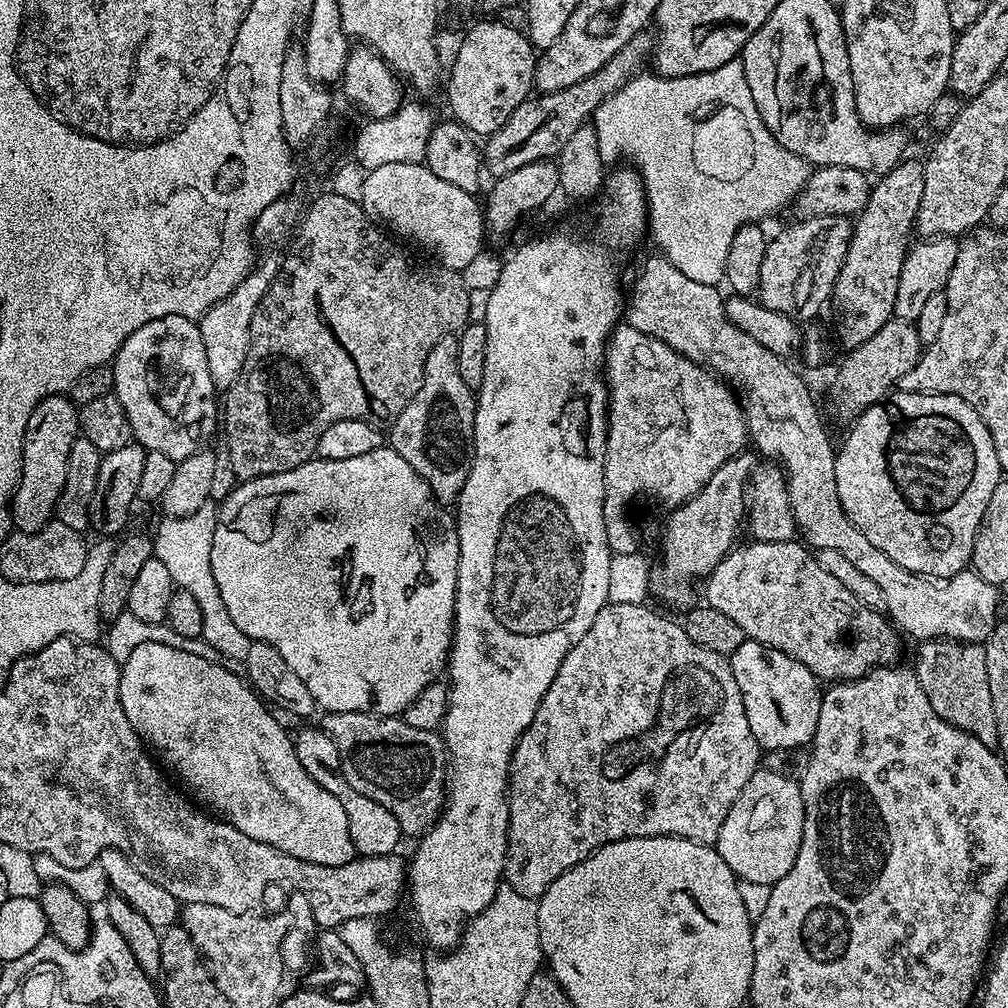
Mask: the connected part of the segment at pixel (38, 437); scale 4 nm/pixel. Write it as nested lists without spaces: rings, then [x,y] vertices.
[[[67,395],[47,396],[30,414],[24,435],[22,474],[12,495],[10,511],[17,532],[37,532],[52,523],[56,503],[66,482],[66,461],[70,459],[70,446],[80,435],[80,413]]]

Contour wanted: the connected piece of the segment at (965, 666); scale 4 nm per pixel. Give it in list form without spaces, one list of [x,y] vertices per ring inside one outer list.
[[[925,640],[919,645],[920,649],[916,652],[916,664],[914,663],[914,671],[918,682],[922,686],[922,690],[926,693],[926,699],[930,702],[930,706],[934,706],[934,714],[938,714],[938,718],[942,718],[946,722],[950,722],[958,730],[962,730],[966,734],[970,734],[974,738],[978,738],[978,742],[982,742],[986,747],[995,749],[998,745],[998,725],[994,718],[994,705],[990,699],[990,682],[986,675],[986,654],[984,653],[983,643],[967,644],[964,640]]]

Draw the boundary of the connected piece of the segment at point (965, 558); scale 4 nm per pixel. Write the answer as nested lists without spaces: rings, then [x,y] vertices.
[[[893,391],[891,395],[864,409],[855,417],[852,429],[844,440],[844,445],[839,445],[834,466],[834,478],[838,482],[838,498],[842,502],[842,510],[854,522],[866,538],[870,538],[873,546],[878,546],[886,558],[894,558],[898,566],[910,570],[919,576],[931,576],[933,578],[947,578],[965,571],[969,567],[972,551],[974,550],[974,538],[978,534],[978,526],[982,522],[982,514],[986,514],[986,502],[990,502],[990,493],[994,486],[1002,479],[1002,469],[998,462],[998,454],[994,442],[990,438],[990,430],[986,430],[986,422],[967,402],[957,396],[938,396],[935,392],[902,392]]]

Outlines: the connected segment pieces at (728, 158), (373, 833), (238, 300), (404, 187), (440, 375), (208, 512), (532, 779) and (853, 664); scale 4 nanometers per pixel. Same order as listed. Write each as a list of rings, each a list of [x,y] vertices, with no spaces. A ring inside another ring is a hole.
[[[737,58],[726,62],[726,66],[718,66],[718,70],[713,72],[703,72],[682,78],[670,78],[659,74],[644,75],[637,74],[624,87],[623,92],[617,92],[613,99],[604,100],[596,107],[594,127],[598,134],[600,157],[608,166],[620,162],[615,162],[615,160],[620,160],[623,156],[629,156],[633,160],[631,163],[640,174],[640,180],[644,183],[644,193],[648,199],[647,231],[650,236],[652,232],[653,242],[660,247],[657,248],[659,255],[666,257],[678,270],[682,270],[682,274],[686,274],[686,278],[694,278],[694,282],[702,282],[703,284],[719,285],[724,280],[726,254],[730,254],[730,242],[734,242],[734,234],[749,222],[760,222],[763,216],[768,216],[771,212],[780,212],[787,204],[789,207],[804,188],[804,183],[808,181],[810,165],[801,156],[795,156],[790,150],[783,148],[779,140],[773,138],[770,130],[762,122],[762,118],[754,106],[750,86],[746,86],[746,70],[743,59]]]
[[[323,727],[304,728],[300,733],[295,733],[294,743],[298,762],[306,769],[306,774],[318,782],[338,802],[342,802],[342,810],[346,810],[346,826],[350,826],[350,842],[354,842],[357,853],[360,856],[390,856],[397,851],[402,833],[398,826],[398,818],[386,810],[386,806],[378,806],[374,798],[366,798],[366,794],[358,794],[350,782],[344,780],[340,772],[340,759],[338,758],[338,746],[334,746],[332,739],[324,733]]]
[[[268,252],[264,257],[255,261],[248,277],[230,294],[213,304],[210,311],[199,317],[198,323],[202,334],[202,346],[206,346],[206,370],[210,370],[210,378],[217,390],[227,390],[242,374],[242,366],[246,362],[246,350],[250,346],[250,322],[254,318],[254,310],[258,302],[268,292],[268,287],[276,281],[276,276],[282,267],[281,253]]]
[[[393,162],[369,171],[360,184],[358,199],[364,208],[364,213],[373,222],[388,224],[384,226],[389,233],[397,237],[405,236],[405,238],[400,237],[405,241],[413,240],[418,247],[425,248],[429,252],[427,255],[435,263],[442,264],[445,268],[465,270],[464,268],[470,267],[479,258],[480,247],[483,246],[484,240],[486,241],[486,225],[481,201],[479,199],[476,201],[477,197],[473,193],[458,190],[458,186],[438,178],[438,174],[431,172],[423,163]]]
[[[455,335],[434,342],[434,350],[430,350],[426,358],[424,381],[418,394],[410,398],[410,406],[406,406],[406,410],[402,410],[390,424],[390,447],[418,470],[441,506],[455,505],[472,469],[476,398],[474,389],[466,386],[462,374],[458,374],[457,354]]]
[[[209,502],[198,506],[194,514],[185,516],[164,516],[161,524],[154,531],[154,559],[162,562],[166,570],[170,570],[173,585],[179,591],[192,595],[202,609],[203,643],[217,652],[217,657],[225,661],[236,660],[242,662],[246,653],[250,651],[253,640],[242,630],[230,614],[226,614],[226,602],[222,602],[222,593],[218,590],[218,582],[214,582],[214,570],[210,570],[210,546],[214,546],[214,526],[218,508]],[[228,659],[228,660],[227,660]]]
[[[607,603],[602,610],[598,610],[598,618],[594,618],[590,630],[586,630],[586,634],[582,634],[582,638],[578,638],[578,642],[574,642],[570,654],[566,654],[566,658],[562,658],[562,666],[558,666],[558,674],[554,678],[554,682],[550,682],[550,690],[546,690],[546,694],[534,714],[534,722],[530,722],[530,726],[516,743],[516,749],[512,755],[512,765],[508,771],[508,853],[504,863],[504,880],[518,894],[533,898],[543,896],[544,891],[550,886],[550,882],[554,882],[554,878],[562,878],[562,874],[566,874],[566,870],[578,866],[578,862],[582,862],[588,856],[593,856],[602,846],[626,838],[634,838],[635,836],[677,836],[690,842],[715,845],[718,830],[722,830],[722,822],[726,822],[726,814],[730,814],[730,806],[734,806],[734,798],[738,798],[738,794],[742,794],[742,786],[746,786],[746,782],[750,782],[750,778],[761,767],[762,749],[760,743],[754,738],[754,734],[750,734],[750,722],[746,722],[746,706],[742,706],[742,694],[738,690],[738,682],[734,682],[731,663],[714,650],[706,650],[706,646],[698,646],[698,642],[690,642],[690,634],[686,634],[683,623],[676,621],[675,624],[674,621],[659,616],[654,609],[648,607],[647,603]]]
[[[795,539],[747,543],[733,547],[703,581],[704,592],[702,588],[703,599],[704,596],[708,599],[705,600],[707,607],[722,610],[722,614],[734,618],[734,622],[742,626],[747,639],[782,650],[782,654],[802,662],[802,666],[810,669],[821,682],[856,680],[877,666],[888,666],[895,661],[892,659],[900,648],[902,636],[891,619],[883,611],[858,602],[858,598],[854,598],[854,594],[846,590],[834,574],[818,566],[815,555],[803,543]]]

